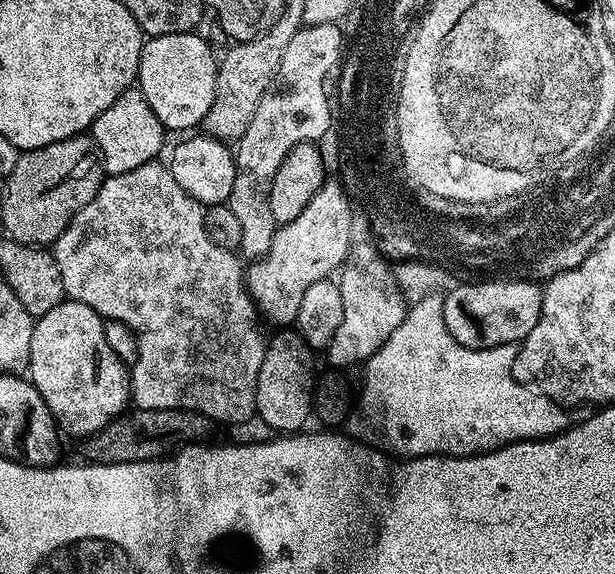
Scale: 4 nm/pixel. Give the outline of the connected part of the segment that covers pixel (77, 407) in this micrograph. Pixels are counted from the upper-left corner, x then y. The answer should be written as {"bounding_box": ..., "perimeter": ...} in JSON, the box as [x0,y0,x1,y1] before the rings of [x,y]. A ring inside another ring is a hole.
{"bounding_box":[29,299,131,439],"perimeter":[[[64,299],[60,305],[53,307],[45,316],[38,318],[31,327],[31,360],[29,362],[29,380],[37,387],[45,407],[53,415],[55,424],[64,434],[78,439],[92,437],[101,431],[114,417],[128,408],[131,396],[129,369],[124,365],[109,343],[105,340],[104,318],[93,307],[85,303]]]}

